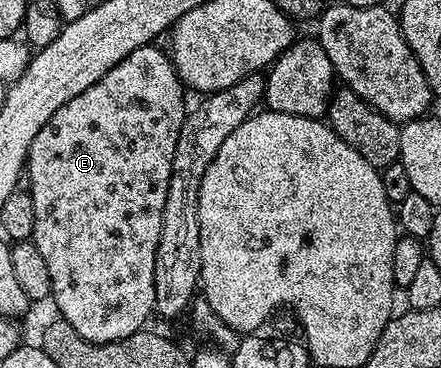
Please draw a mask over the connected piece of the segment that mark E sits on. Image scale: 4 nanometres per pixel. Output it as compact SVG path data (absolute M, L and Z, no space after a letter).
M151 45L128 53L128 57L124 57L124 61L120 61L120 65L116 65L111 71L104 73L104 77L100 77L100 81L96 85L92 85L88 89L84 89L84 93L72 97L72 101L68 101L68 105L60 105L60 109L56 109L56 113L52 113L52 117L44 125L44 129L40 129L40 133L36 133L36 141L32 141L30 156L26 159L26 169L30 171L32 177L32 187L29 193L36 205L36 225L32 242L36 249L40 249L44 261L48 264L48 277L52 277L50 294L52 303L58 306L57 314L64 321L68 321L68 325L72 325L72 329L76 329L76 333L80 333L80 337L84 337L84 341L111 343L112 341L120 341L124 337L132 337L132 333L143 330L147 326L146 318L155 314L154 266L156 265L156 249L164 221L164 201L168 201L168 185L172 177L172 157L176 153L180 129L188 114L187 92L184 90L184 84L178 78L178 70L174 67L171 56L163 48L162 51L158 45Z

